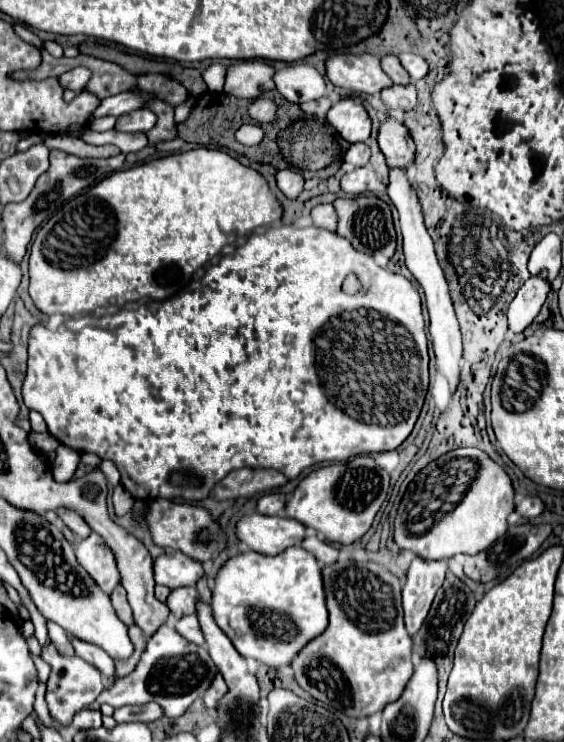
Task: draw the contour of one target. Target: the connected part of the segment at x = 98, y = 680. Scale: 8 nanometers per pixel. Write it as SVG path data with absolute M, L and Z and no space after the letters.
M49 644L47 648L43 648L43 660L47 664L51 664L51 676L49 676L49 682L47 682L47 706L49 706L49 712L55 720L59 720L61 724L69 726L71 718L87 704L91 704L99 694L101 690L105 688L103 686L103 678L99 674L99 670L95 666L89 666L85 660L81 660L79 656L61 656L53 644Z

